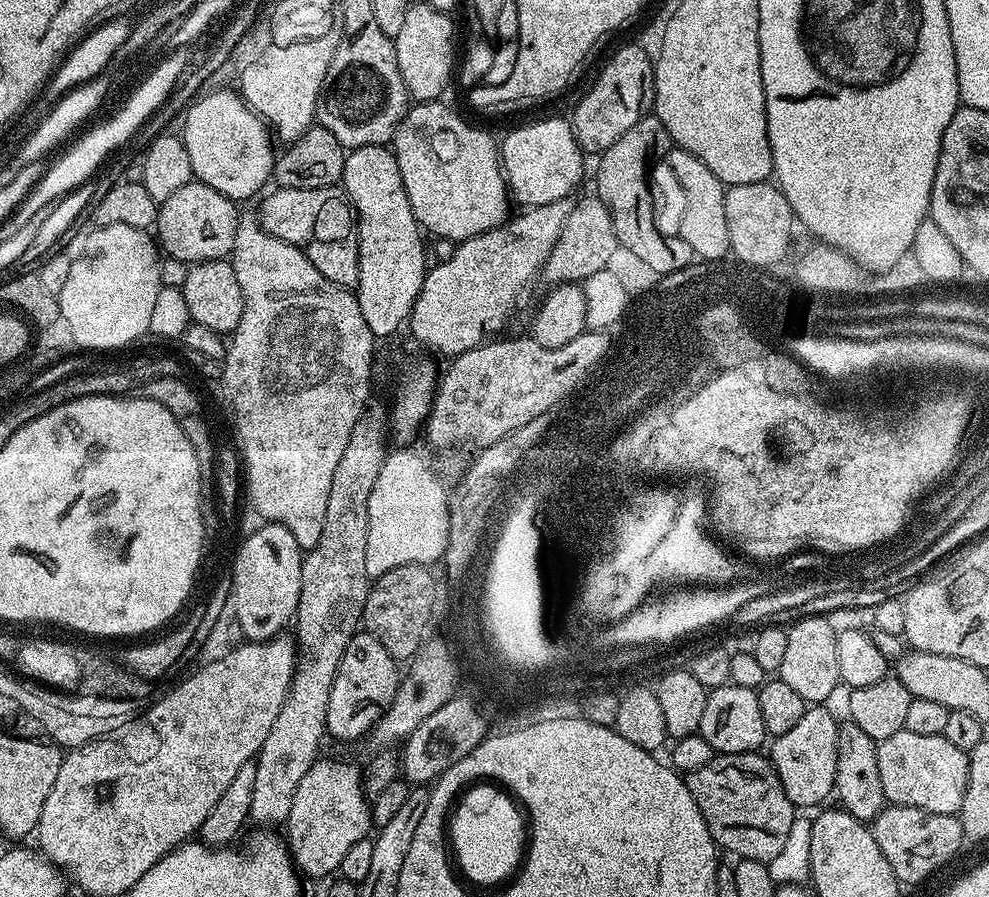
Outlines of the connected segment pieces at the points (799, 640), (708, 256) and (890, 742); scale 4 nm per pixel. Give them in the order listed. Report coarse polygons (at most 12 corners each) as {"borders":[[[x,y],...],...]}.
{"borders":[[[825,615],[787,629],[778,678],[808,704],[841,681],[838,630]],[[668,149],[693,257],[731,253],[726,185],[686,150]],[[942,736],[879,741],[889,805],[955,816],[969,753]]]}

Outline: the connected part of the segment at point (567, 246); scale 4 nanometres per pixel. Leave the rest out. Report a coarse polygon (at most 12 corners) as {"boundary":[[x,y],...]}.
{"boundary":[[577,203],[550,258],[549,285],[585,282],[618,253],[610,210]]}

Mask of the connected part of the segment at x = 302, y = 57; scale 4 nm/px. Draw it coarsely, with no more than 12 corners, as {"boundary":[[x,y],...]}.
{"boundary":[[339,28],[277,43],[240,76],[239,95],[277,141],[316,120]]}

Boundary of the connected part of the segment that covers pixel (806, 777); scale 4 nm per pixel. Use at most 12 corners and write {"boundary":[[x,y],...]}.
{"boundary":[[805,707],[771,741],[770,759],[797,809],[833,795],[838,720]]}

